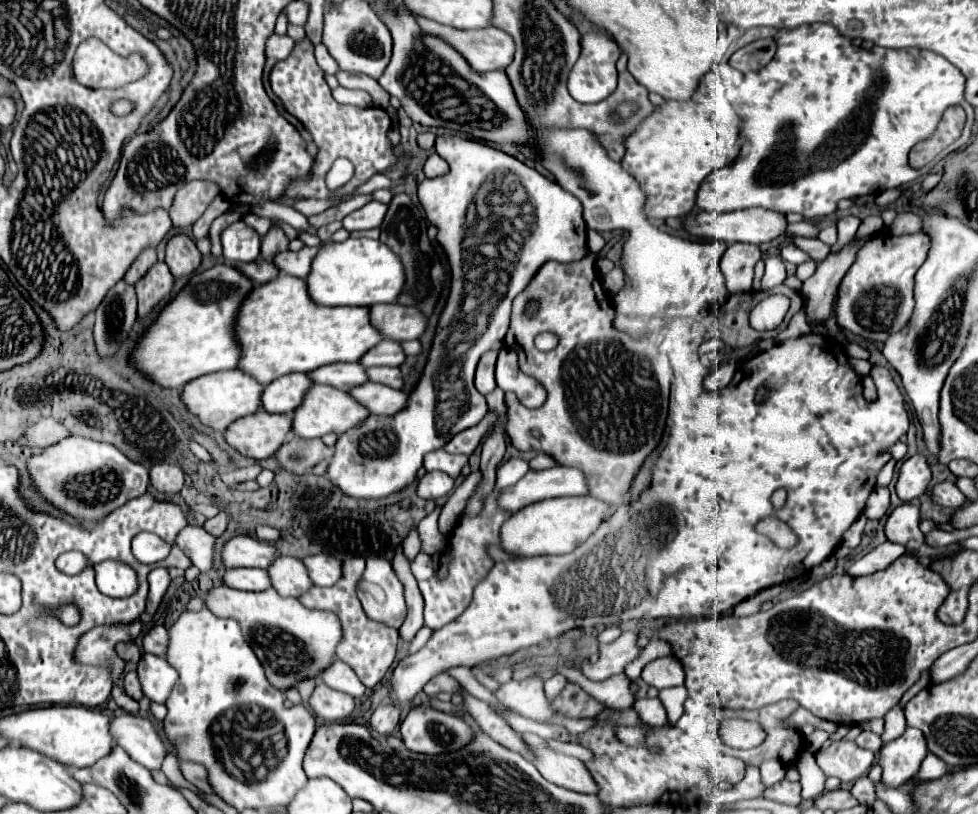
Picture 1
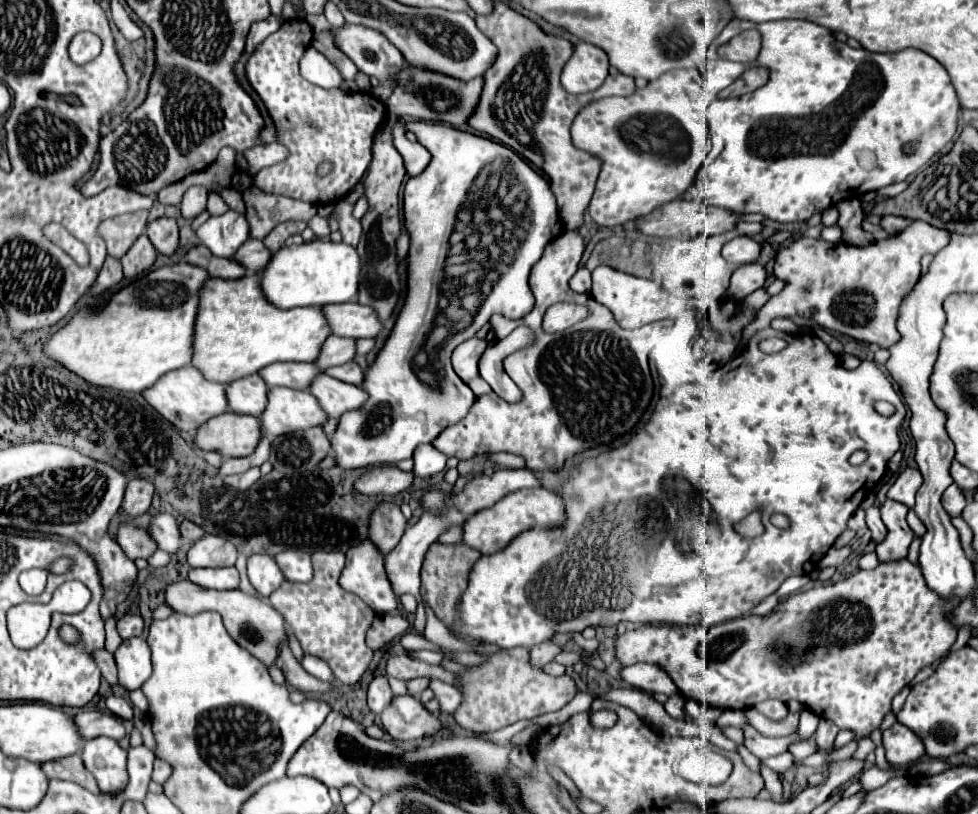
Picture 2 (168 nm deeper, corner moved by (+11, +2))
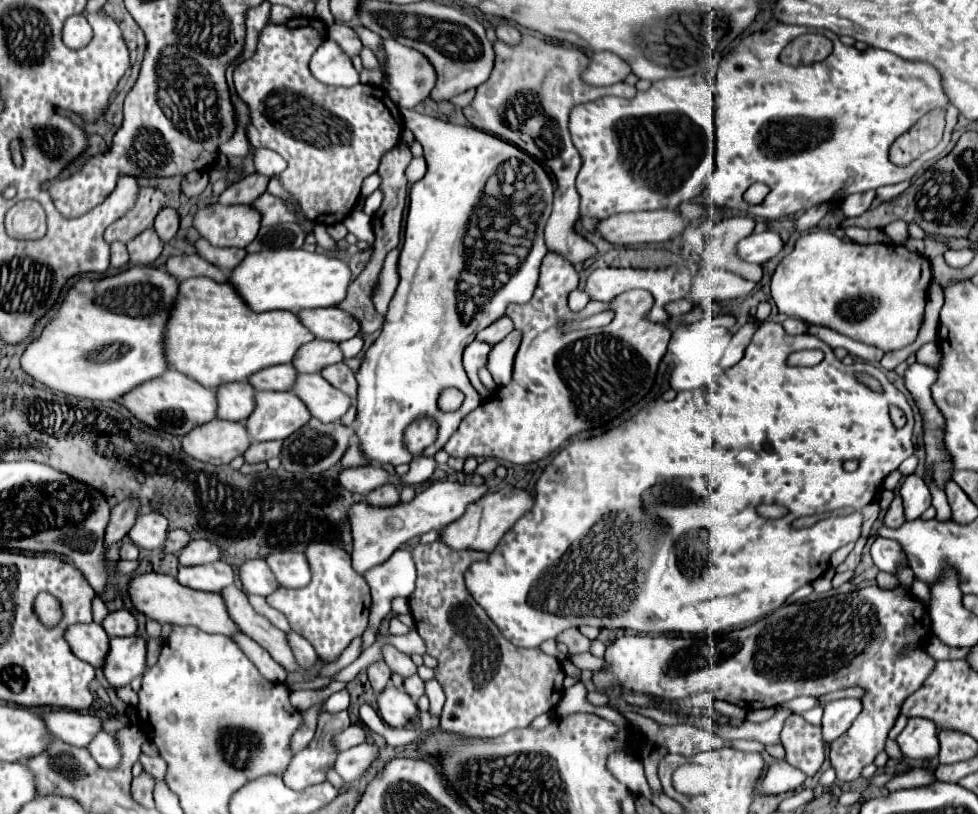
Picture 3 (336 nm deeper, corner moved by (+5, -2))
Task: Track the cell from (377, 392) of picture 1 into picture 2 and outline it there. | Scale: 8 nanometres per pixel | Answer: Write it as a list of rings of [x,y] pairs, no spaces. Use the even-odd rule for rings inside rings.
[[[327,374],[315,376],[315,380],[309,384],[307,390],[313,392],[313,396],[317,398],[317,402],[321,404],[321,408],[329,418],[339,418],[343,412],[355,410],[363,406],[367,400],[365,392],[359,386],[345,384]]]

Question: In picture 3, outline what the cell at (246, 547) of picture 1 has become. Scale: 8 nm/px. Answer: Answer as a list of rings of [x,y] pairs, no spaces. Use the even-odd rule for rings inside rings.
[[[191,540],[187,548],[179,554],[181,566],[199,566],[217,560],[221,560],[221,550],[217,544],[211,544],[209,540]]]

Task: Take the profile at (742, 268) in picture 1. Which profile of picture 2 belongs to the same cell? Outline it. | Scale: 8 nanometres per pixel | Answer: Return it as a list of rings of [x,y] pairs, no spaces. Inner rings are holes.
[[[751,236],[733,238],[723,246],[723,258],[733,266],[755,262],[759,256],[761,256],[761,242],[753,240]]]

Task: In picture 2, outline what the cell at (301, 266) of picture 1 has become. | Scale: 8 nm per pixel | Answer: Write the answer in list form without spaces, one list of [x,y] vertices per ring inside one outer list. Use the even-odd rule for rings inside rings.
[[[249,238],[249,240],[245,240],[245,244],[241,244],[239,252],[231,260],[239,262],[249,274],[251,272],[257,274],[257,272],[261,272],[267,266],[269,258],[271,258],[271,250],[267,250],[261,240]]]

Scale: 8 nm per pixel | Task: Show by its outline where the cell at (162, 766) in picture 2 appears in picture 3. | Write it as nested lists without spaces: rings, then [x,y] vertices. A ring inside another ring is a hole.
[[[141,754],[141,764],[143,764],[143,770],[147,774],[151,774],[157,782],[159,780],[165,780],[165,772],[167,772],[167,764],[161,760],[161,758],[149,758],[149,756],[143,756]]]

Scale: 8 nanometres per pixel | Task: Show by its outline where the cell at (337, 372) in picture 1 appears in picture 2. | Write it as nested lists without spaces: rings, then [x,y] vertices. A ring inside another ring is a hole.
[[[297,362],[269,364],[259,372],[259,376],[265,380],[267,386],[287,386],[297,390],[305,390],[317,374],[321,374],[321,370],[317,370],[313,364],[297,364]]]

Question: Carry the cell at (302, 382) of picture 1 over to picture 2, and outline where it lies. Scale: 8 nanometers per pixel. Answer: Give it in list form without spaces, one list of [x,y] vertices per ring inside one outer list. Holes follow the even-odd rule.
[[[257,374],[245,376],[241,380],[235,380],[235,382],[227,384],[225,396],[227,396],[229,408],[233,412],[261,416],[261,412],[265,410],[267,384]]]

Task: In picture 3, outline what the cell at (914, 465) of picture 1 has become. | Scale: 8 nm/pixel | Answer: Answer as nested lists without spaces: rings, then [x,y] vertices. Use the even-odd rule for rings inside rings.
[[[911,474],[903,480],[899,494],[903,498],[907,520],[919,518],[931,506],[931,492],[929,492],[927,484],[923,482],[923,478],[917,474]]]

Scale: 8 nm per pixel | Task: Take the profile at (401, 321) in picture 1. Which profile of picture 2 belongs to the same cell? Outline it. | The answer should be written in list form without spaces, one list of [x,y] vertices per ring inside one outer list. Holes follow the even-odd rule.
[[[357,302],[327,304],[321,308],[331,334],[345,338],[375,338],[381,330],[377,314],[369,306]]]

